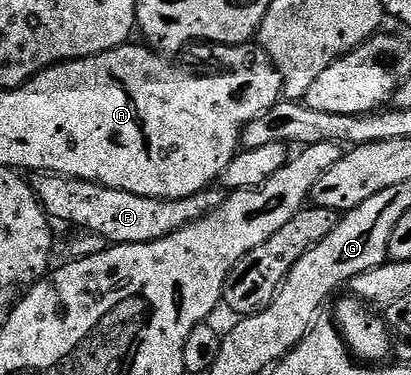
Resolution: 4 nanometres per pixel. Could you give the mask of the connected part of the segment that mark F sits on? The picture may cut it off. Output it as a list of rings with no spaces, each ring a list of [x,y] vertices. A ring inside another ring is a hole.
[[[47,173],[34,177],[37,178],[32,178],[31,181],[33,194],[37,196],[50,218],[57,220],[58,217],[61,221],[81,225],[77,227],[94,233],[97,237],[102,237],[105,242],[115,245],[147,243],[163,239],[218,209],[227,196],[224,188],[210,187],[195,195],[187,195],[179,199],[144,197],[112,189],[97,181],[84,181],[78,177],[62,177],[59,173]]]

